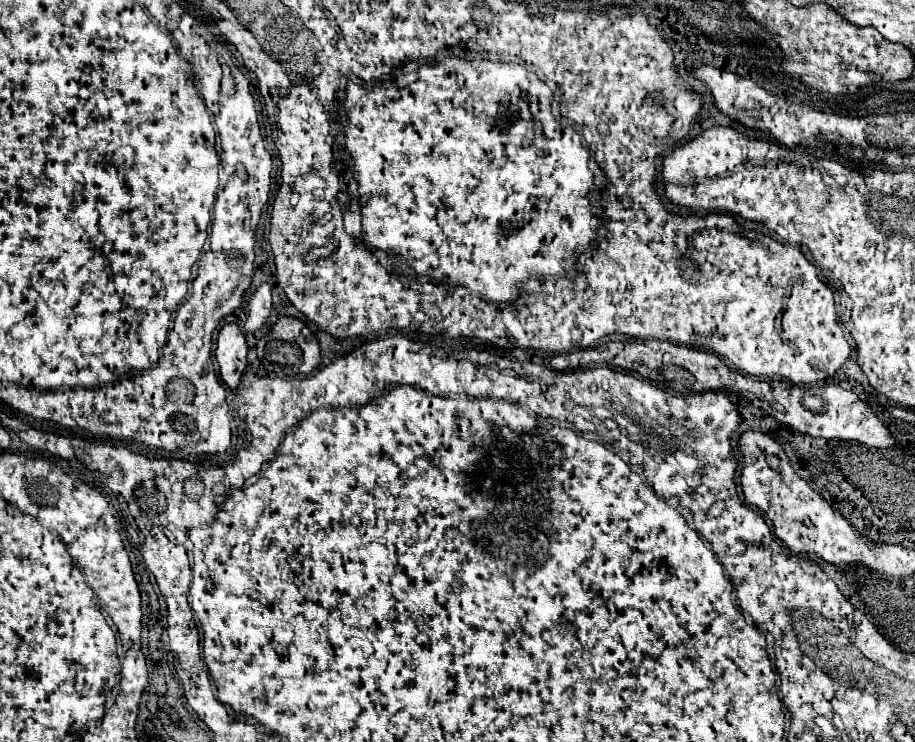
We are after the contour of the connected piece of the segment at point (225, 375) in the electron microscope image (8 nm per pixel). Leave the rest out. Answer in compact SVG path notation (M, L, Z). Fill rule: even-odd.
M224 324L216 340L216 360L220 364L220 378L230 390L236 390L240 376L246 368L248 346L238 324Z

